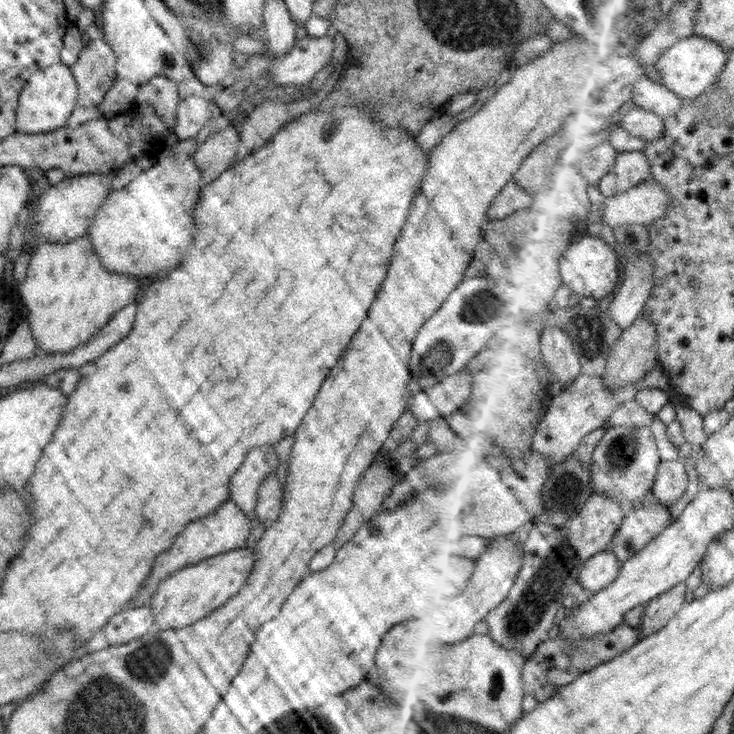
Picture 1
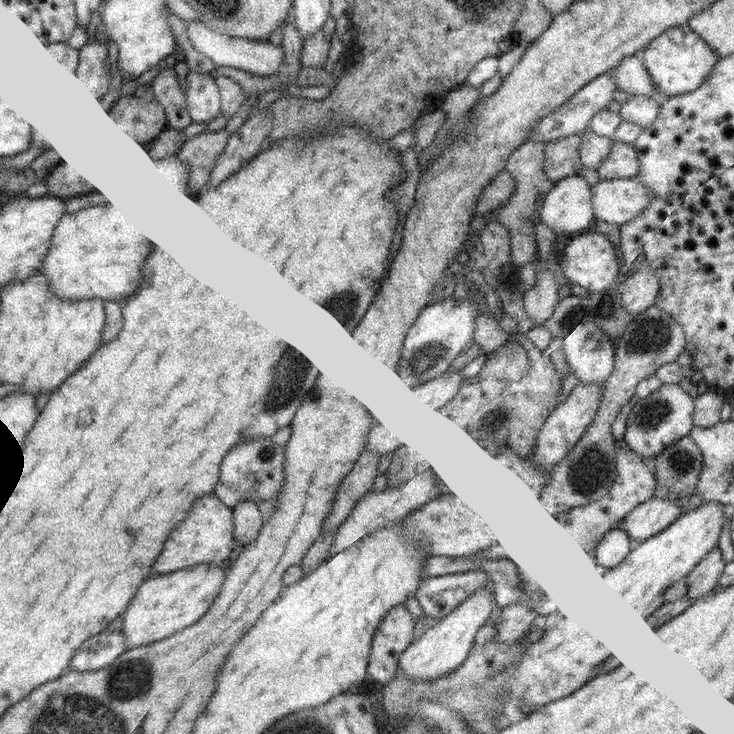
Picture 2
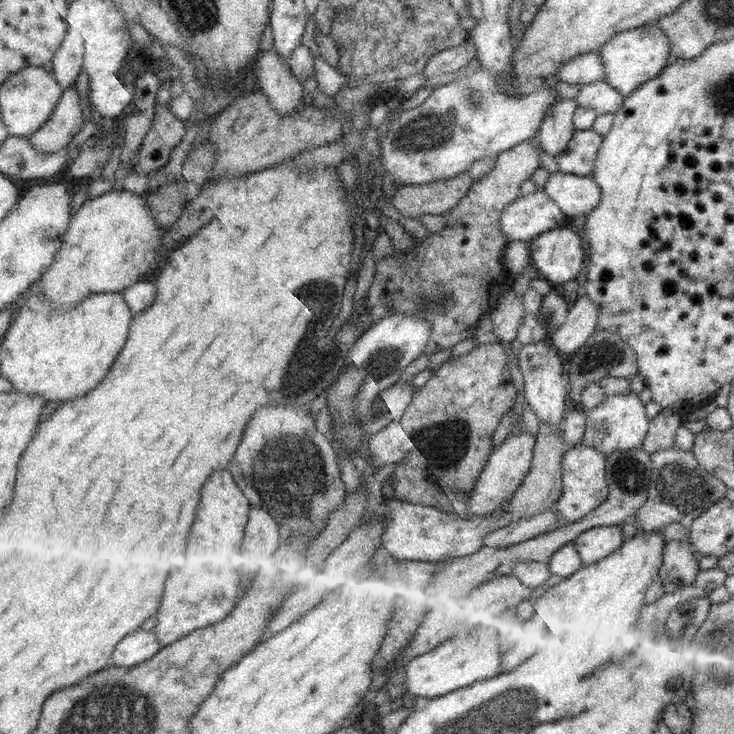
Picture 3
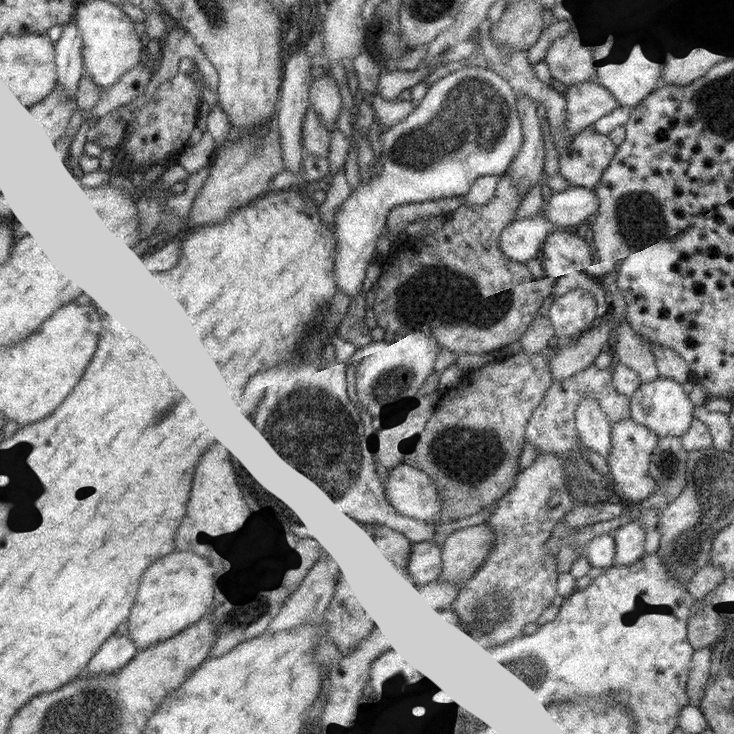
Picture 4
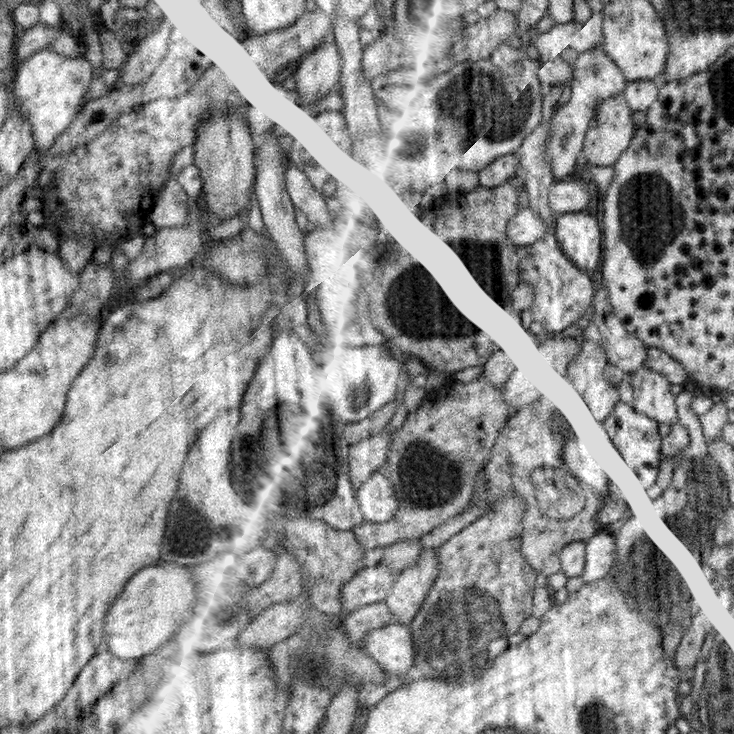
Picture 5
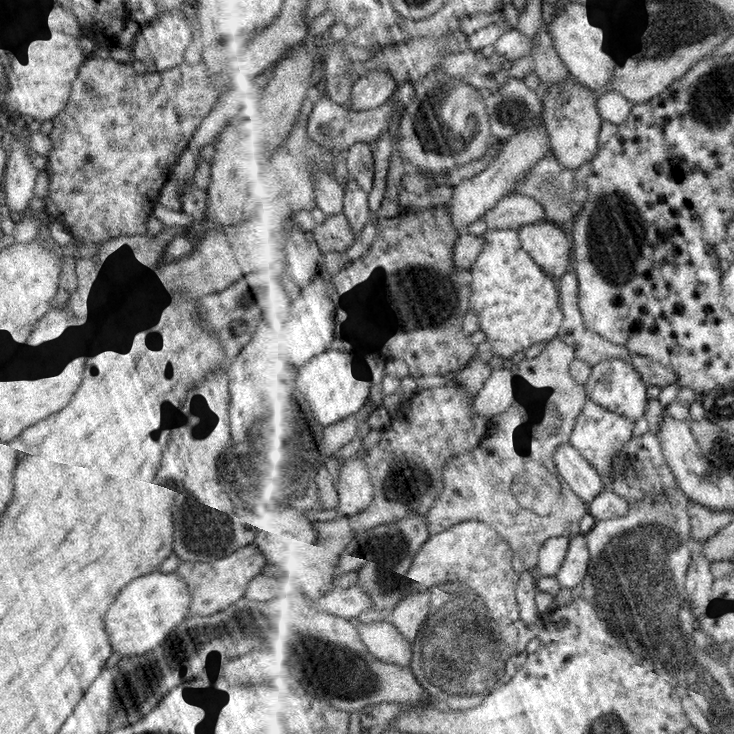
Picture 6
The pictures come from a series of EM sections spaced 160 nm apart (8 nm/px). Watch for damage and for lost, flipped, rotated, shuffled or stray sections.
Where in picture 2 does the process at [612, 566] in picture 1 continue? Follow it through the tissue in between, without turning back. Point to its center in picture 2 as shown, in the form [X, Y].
[611, 552]

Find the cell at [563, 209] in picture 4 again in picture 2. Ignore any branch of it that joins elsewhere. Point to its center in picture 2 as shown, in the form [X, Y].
[618, 201]

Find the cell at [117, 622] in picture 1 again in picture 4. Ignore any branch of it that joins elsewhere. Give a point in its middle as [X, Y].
[120, 650]

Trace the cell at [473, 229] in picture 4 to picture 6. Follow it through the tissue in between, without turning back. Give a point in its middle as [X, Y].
[404, 296]

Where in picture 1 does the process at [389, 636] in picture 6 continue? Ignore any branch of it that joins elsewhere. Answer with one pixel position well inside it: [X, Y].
[494, 573]

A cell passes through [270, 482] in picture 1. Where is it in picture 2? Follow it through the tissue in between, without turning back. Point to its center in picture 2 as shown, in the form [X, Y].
[250, 521]

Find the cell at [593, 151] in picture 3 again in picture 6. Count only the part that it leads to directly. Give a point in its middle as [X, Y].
[570, 115]

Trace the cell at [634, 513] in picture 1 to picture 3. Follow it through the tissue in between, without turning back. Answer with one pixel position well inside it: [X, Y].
[593, 545]

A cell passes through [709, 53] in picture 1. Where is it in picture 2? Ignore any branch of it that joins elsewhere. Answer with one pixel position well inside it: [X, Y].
[679, 61]

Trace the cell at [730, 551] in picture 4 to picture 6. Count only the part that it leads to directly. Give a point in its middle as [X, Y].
[704, 524]

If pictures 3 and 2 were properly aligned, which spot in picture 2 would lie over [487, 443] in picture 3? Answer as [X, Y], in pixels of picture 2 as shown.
[529, 430]

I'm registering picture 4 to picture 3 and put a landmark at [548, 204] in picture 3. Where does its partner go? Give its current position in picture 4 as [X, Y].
[563, 213]

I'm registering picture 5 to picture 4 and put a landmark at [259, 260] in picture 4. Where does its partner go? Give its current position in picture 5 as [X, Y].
[234, 293]

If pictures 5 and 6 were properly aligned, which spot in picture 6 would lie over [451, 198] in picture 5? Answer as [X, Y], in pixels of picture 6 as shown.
[412, 214]

